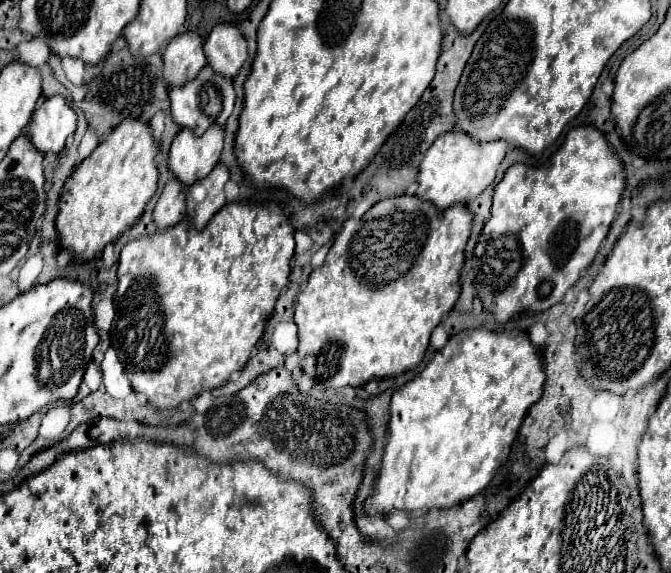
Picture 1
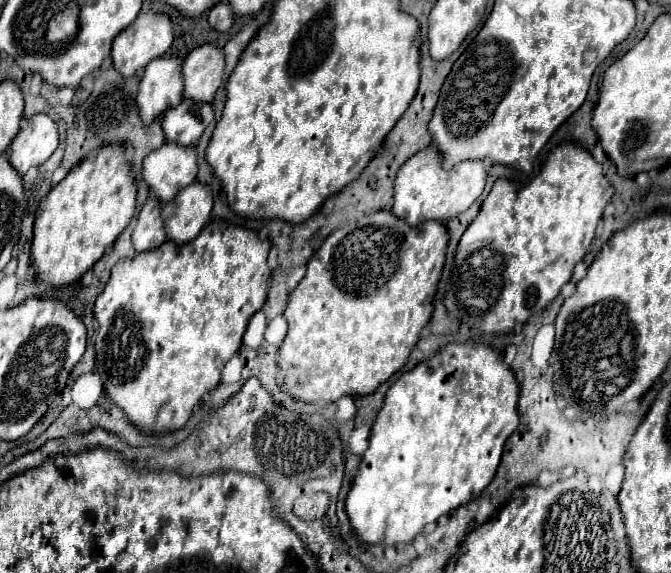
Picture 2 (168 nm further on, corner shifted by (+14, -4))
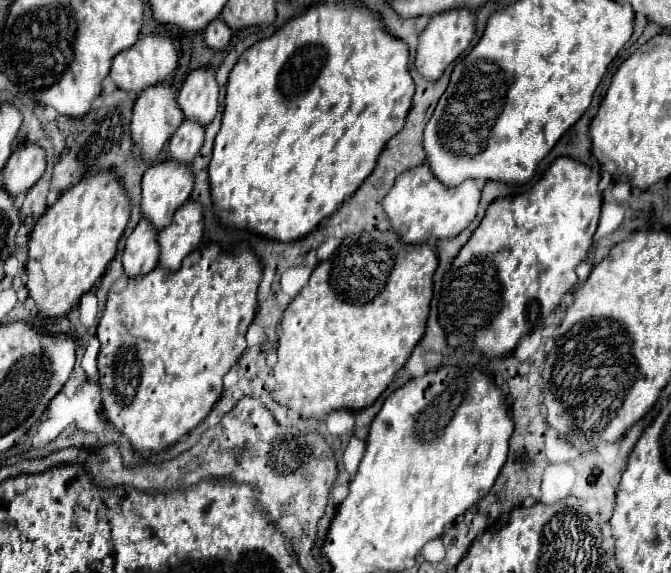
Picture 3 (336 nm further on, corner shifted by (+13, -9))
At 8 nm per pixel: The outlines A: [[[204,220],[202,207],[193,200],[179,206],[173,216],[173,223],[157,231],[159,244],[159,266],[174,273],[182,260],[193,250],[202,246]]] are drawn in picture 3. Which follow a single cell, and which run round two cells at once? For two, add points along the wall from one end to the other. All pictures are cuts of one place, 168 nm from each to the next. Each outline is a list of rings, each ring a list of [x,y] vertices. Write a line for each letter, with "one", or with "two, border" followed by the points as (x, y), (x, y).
A: one

